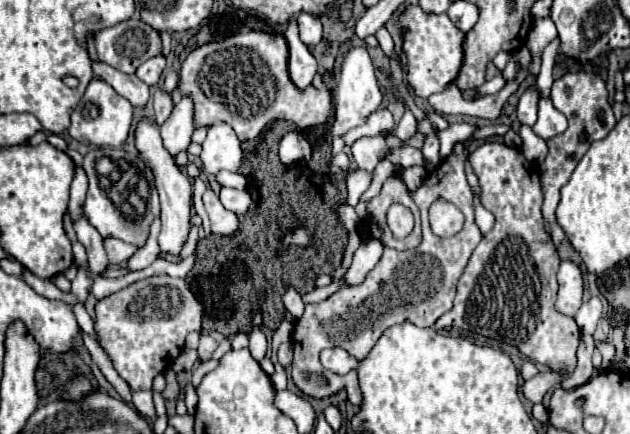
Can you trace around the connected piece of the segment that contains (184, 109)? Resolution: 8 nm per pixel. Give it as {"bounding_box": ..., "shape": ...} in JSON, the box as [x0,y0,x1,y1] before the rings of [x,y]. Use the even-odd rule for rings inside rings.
{"bounding_box":[160,96,194,158],"shape":[[[184,96],[172,110],[166,124],[160,126],[160,136],[164,142],[164,148],[170,152],[172,158],[176,158],[178,152],[188,150],[190,136],[194,132],[192,124],[192,104],[190,98]]]}

